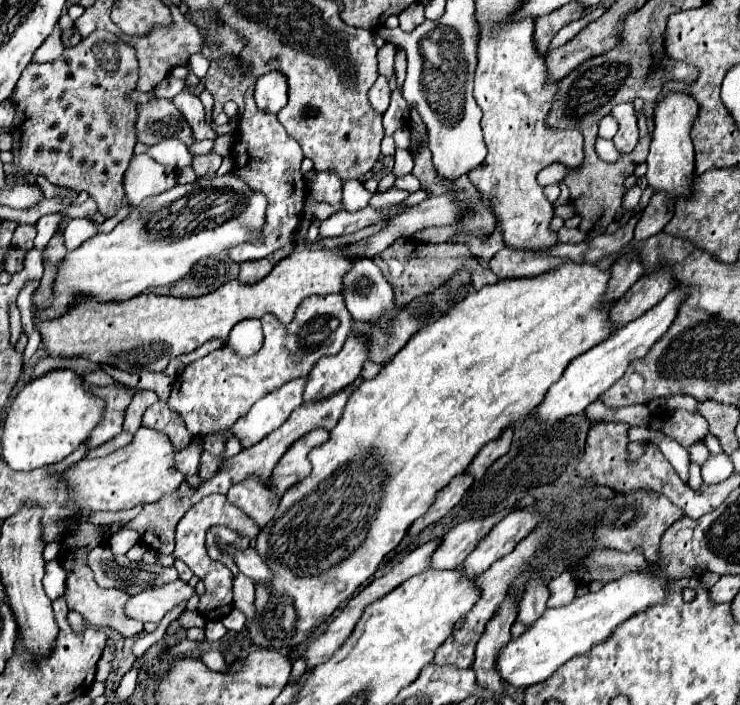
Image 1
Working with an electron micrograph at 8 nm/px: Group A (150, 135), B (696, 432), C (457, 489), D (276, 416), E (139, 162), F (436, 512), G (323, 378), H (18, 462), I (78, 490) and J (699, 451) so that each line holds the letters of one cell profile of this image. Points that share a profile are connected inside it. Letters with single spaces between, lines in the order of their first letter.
A
B
C F
D
E
G
H
I
J

